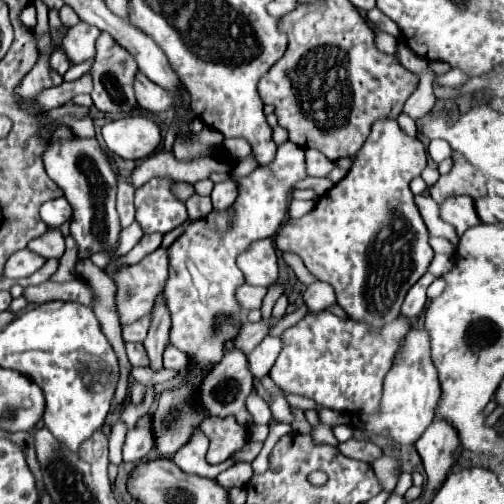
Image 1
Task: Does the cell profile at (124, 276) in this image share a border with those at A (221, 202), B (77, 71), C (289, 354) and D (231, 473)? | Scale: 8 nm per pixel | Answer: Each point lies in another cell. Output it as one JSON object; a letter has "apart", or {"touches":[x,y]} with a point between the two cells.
{"A":"apart","B":"apart","C":"apart","D":"apart"}

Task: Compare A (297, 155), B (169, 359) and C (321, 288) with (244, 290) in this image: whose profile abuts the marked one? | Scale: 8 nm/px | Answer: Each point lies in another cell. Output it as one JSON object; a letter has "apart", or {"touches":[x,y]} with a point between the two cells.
{"A":{"touches":[236,298]},"B":"apart","C":"apart"}

